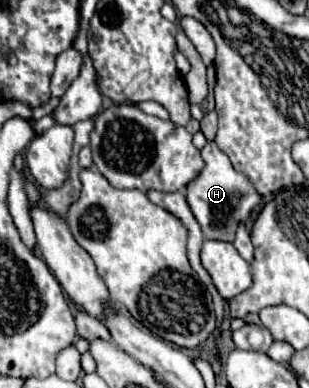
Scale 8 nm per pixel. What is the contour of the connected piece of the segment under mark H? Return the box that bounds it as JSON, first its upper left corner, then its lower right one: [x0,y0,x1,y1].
[186,141,260,241]

